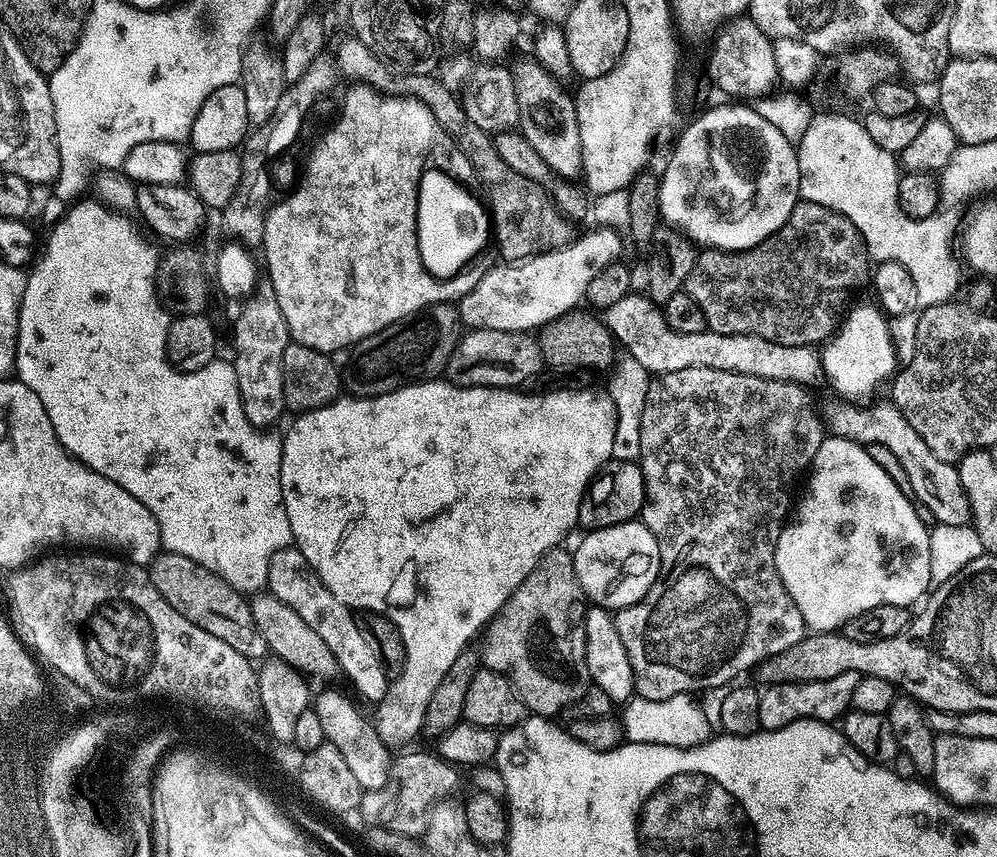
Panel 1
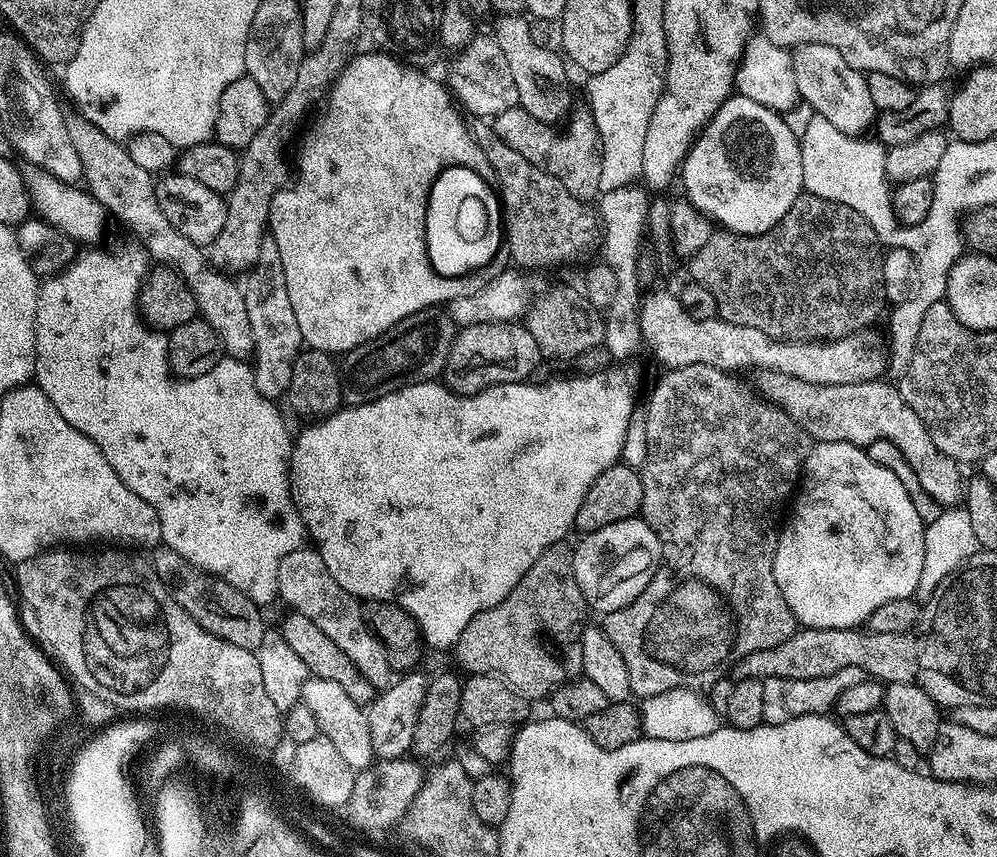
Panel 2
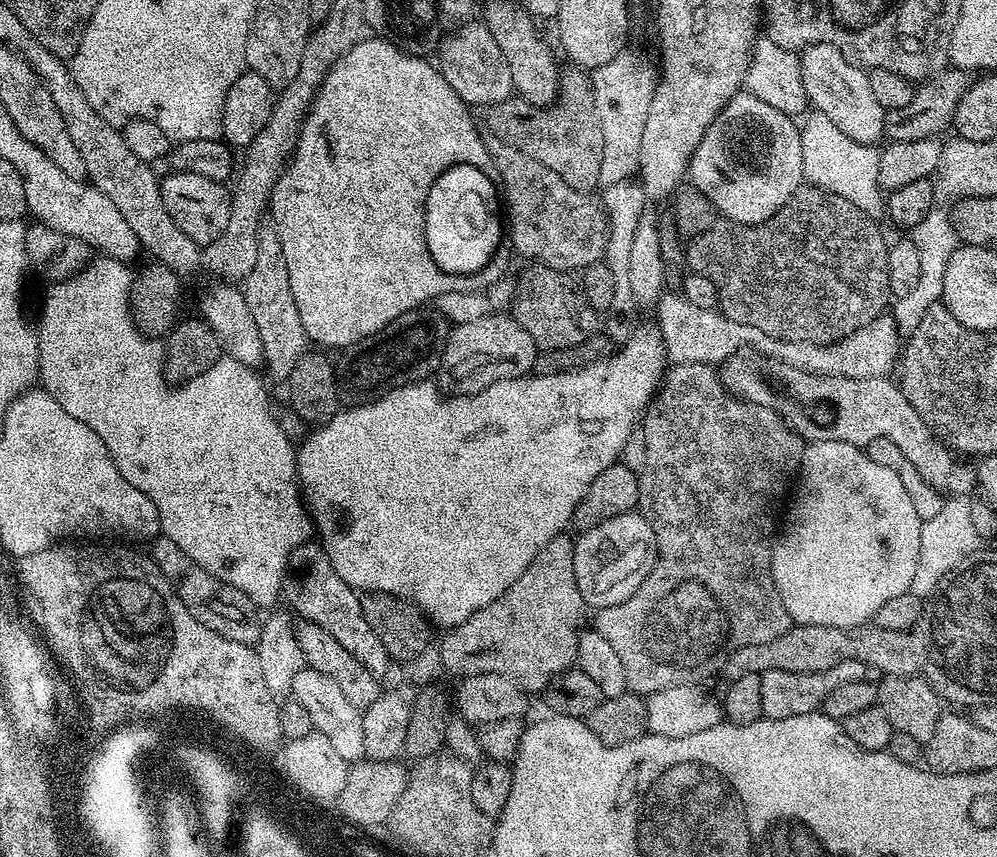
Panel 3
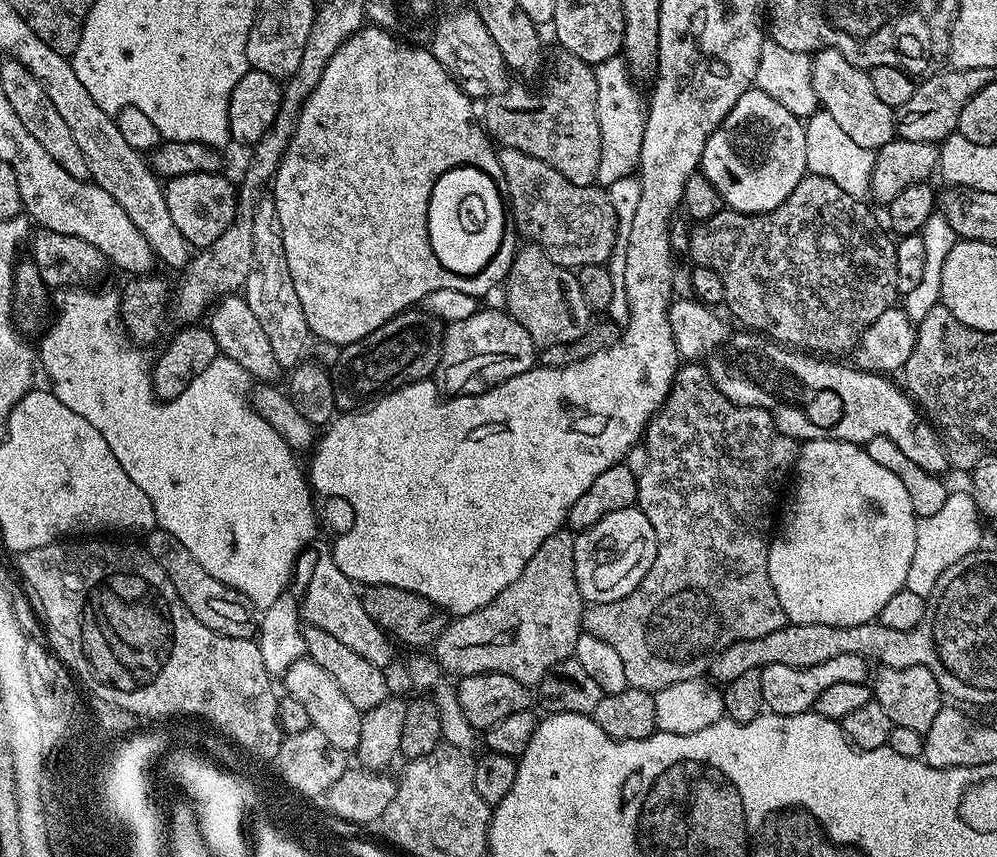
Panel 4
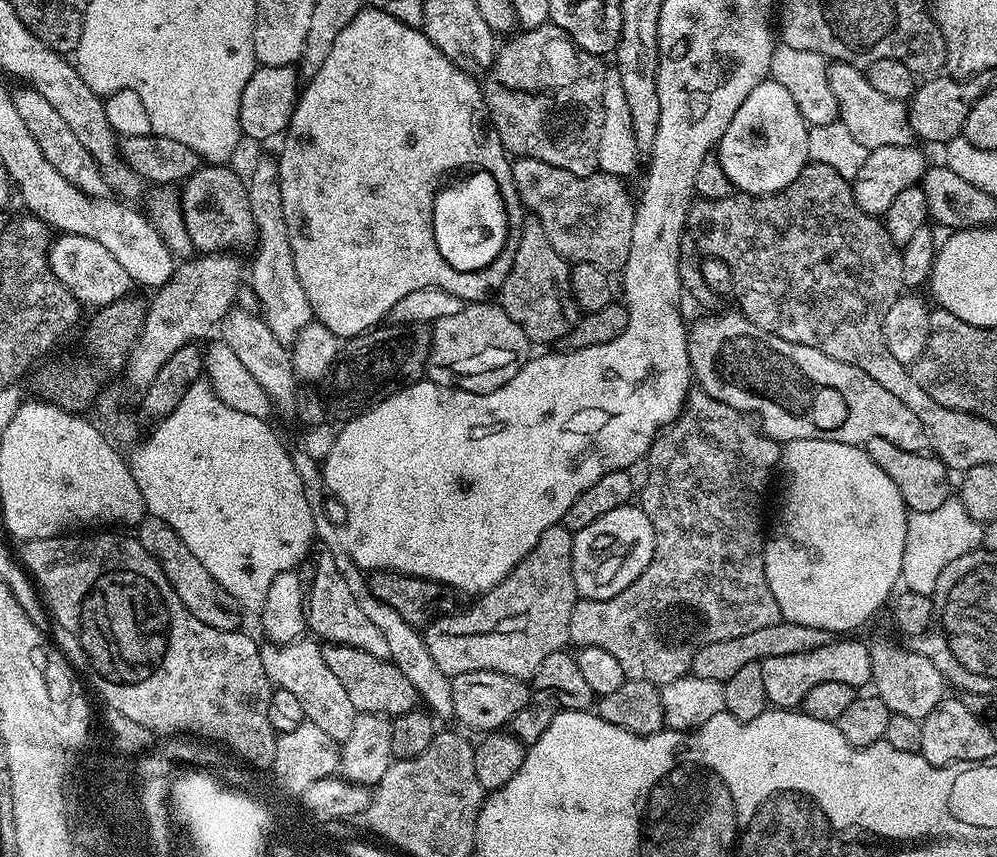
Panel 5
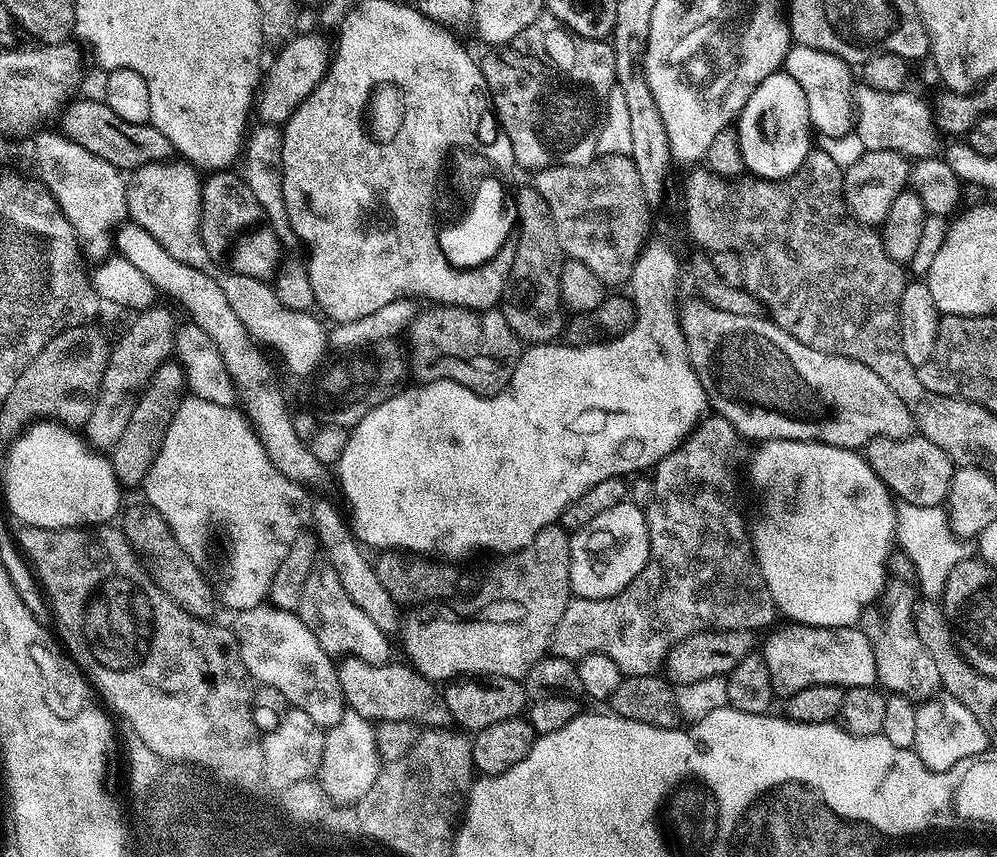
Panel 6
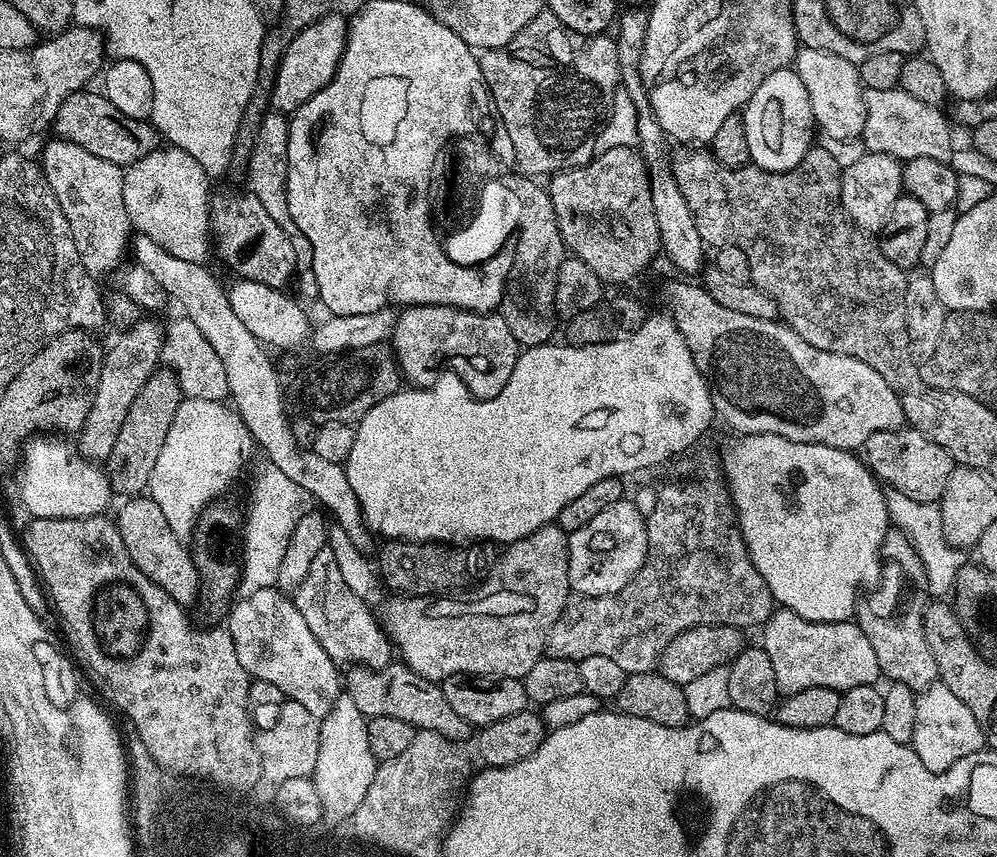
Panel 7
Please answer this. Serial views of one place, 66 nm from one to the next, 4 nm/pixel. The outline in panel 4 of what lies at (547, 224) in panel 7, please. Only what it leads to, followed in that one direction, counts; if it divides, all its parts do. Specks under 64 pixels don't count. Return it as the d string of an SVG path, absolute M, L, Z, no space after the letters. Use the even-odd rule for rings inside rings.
M524 242L517 247L516 257L502 285L503 292L503 307L516 319L518 326L530 334L537 349L568 342L568 338L583 334L590 323L590 309L586 298L582 298L582 286L578 286L576 272L554 262L538 244ZM568 304L570 318L566 316Z

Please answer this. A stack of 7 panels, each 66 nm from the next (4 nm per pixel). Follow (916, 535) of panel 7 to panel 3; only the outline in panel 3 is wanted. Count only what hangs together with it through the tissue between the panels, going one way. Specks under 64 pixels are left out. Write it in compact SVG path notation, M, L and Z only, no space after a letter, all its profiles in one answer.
M968 498L945 499L941 513L921 523L918 565L909 591L920 599L929 598L941 578L960 565L965 558L975 555L981 542L974 527L971 501Z

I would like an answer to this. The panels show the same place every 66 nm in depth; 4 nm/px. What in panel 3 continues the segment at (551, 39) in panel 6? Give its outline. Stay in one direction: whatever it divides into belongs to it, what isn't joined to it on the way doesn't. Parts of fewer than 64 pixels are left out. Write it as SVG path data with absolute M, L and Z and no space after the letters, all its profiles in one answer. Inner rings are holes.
M565 71L560 77L560 91L555 104L542 109L523 102L505 102L495 105L488 116L491 135L502 142L522 150L534 162L542 162L566 186L591 193L592 187L600 184L602 170L602 130L596 121L592 81L583 71ZM584 75L584 76L583 76Z

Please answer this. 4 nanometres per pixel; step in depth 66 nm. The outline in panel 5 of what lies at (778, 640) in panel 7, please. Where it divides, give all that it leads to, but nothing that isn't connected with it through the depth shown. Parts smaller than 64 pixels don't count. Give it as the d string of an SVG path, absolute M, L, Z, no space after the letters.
M832 638L809 652L759 661L769 705L776 710L799 709L806 690L822 682L846 682L846 686L863 689L863 684L867 685L872 678L872 650L867 643L852 639L856 638Z

